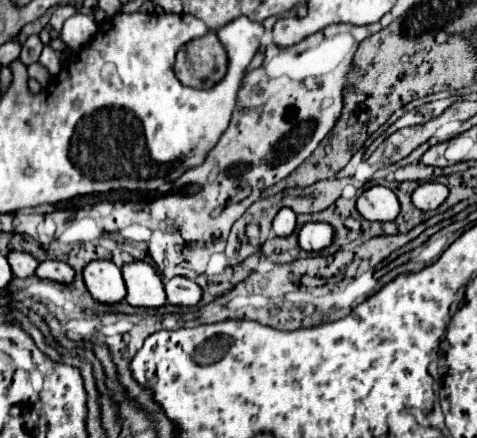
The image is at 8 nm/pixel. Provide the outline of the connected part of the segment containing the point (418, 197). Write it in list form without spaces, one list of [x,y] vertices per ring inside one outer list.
[[[422,183],[414,193],[412,193],[412,203],[420,211],[430,211],[436,209],[444,203],[448,197],[448,187],[442,183]]]

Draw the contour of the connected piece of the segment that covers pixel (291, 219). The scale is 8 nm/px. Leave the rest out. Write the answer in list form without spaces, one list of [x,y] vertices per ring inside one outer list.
[[[282,207],[278,211],[278,215],[274,217],[274,223],[272,223],[272,231],[278,235],[278,237],[288,237],[296,227],[296,213],[290,209],[290,207]]]

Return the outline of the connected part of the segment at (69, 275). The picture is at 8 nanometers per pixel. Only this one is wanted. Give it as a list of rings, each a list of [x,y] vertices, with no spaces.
[[[42,261],[36,267],[36,273],[40,279],[52,279],[58,283],[72,283],[74,281],[74,269],[64,261]]]

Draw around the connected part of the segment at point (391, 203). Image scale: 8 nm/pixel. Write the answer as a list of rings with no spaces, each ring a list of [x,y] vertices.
[[[374,185],[362,191],[356,209],[368,221],[394,221],[400,213],[400,203],[388,187]]]

